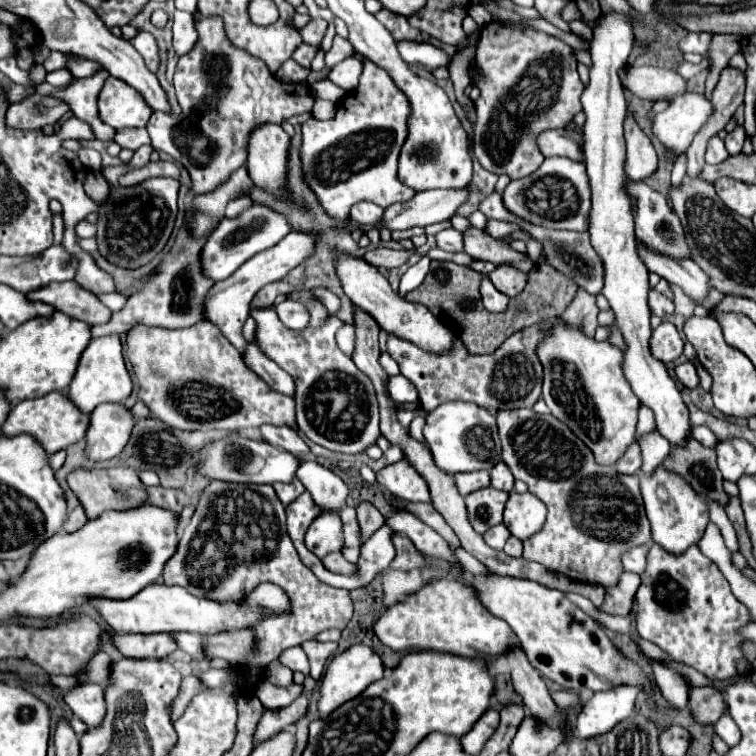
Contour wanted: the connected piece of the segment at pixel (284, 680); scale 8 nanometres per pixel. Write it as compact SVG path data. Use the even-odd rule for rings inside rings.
M276 659L268 665L268 679L277 686L289 686L293 682L293 672Z

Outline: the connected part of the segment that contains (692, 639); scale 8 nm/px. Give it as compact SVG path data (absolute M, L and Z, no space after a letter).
M652 544L648 554L648 566L642 574L642 584L636 592L636 630L644 640L654 642L664 652L668 652L674 660L684 662L708 678L730 678L736 674L736 660L742 658L738 628L750 622L746 606L742 606L726 582L720 568L710 562L698 548L698 544L690 546L682 554L670 554L662 546Z

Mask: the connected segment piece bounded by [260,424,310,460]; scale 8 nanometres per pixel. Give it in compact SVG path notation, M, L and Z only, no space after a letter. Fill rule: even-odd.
M264 424L264 426L260 428L260 434L262 434L262 438L264 438L266 442L270 442L270 444L282 448L282 450L286 450L286 452L292 454L296 460L302 460L302 456L310 452L310 448L308 448L306 442L302 440L302 436L296 434L296 432L290 430L290 428L282 428L282 426L278 428L278 426Z

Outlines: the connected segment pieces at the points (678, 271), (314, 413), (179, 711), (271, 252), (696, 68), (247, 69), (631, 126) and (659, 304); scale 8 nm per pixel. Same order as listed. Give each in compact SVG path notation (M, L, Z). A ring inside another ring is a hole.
M642 250L642 260L646 262L650 272L666 278L672 284L678 284L684 294L696 302L704 302L710 292L710 276L691 259L676 260L673 258L658 258L658 254L646 254Z
M274 306L256 308L250 316L256 320L256 346L296 380L294 400L300 430L332 452L360 454L372 446L380 436L378 402L370 378L336 346L334 334L342 320L330 316L322 326L294 332L280 322Z
M186 676L186 678L182 680L182 690L180 690L180 694L178 694L178 698L176 698L174 706L172 706L172 720L178 720L178 718L184 714L188 702L190 702L196 694L200 694L202 688L204 688L204 684L200 682L198 676Z
M290 232L286 238L282 238L282 242L278 242L276 246L264 250L262 254L256 254L254 258L250 258L248 262L244 262L232 276L228 276L226 280L216 282L210 292L204 296L202 300L202 318L212 322L214 326L218 326L222 330L222 334L234 344L234 348L244 354L248 342L242 336L242 324L248 318L250 312L250 302L254 298L254 294L266 286L268 282L280 280L284 278L294 266L298 266L304 258L308 258L314 252L314 238L310 234L302 234L302 232Z
M704 60L702 64L690 64L690 62L682 62L682 64L676 68L676 72L678 72L680 76L684 76L686 80L690 80L692 76L700 74L704 68L706 68L706 60Z
M200 10L196 14L198 14L198 20L196 20L198 40L188 54L180 56L176 72L174 72L174 88L176 88L178 104L182 108L182 116L172 118L168 114L152 114L146 124L146 130L152 138L152 146L156 150L168 152L176 162L184 164L190 172L192 188L184 200L186 212L192 208L194 194L204 194L204 192L214 190L228 178L232 170L236 170L238 166L246 162L248 140L250 140L250 134L258 126L268 124L268 122L282 124L284 120L292 116L312 112L312 106L314 106L314 94L306 82L298 82L298 84L280 82L260 58L254 58L246 50L238 50L224 32L222 16L218 14L206 16Z
M628 110L624 120L624 138L626 138L626 170L634 182L652 176L658 166L658 156L652 146L652 140L642 132L634 114Z
M650 290L648 304L650 304L652 314L660 316L662 320L664 320L664 318L668 318L668 316L674 312L674 302L672 302L670 298L666 298L664 294L658 294L658 292L654 292L654 290Z

